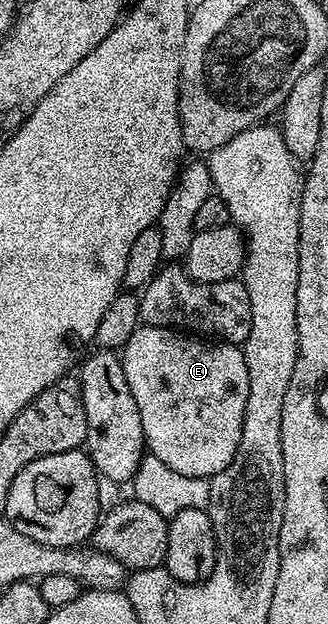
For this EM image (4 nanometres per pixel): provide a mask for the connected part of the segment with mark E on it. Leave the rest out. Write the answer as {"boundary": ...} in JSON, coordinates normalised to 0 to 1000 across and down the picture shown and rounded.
{"boundary":[[[427,521],[369,558],[366,574],[387,601],[390,622],[415,639],[436,681],[442,721],[488,732],[500,745],[561,758],[561,764],[640,768],[665,761],[720,732],[744,688],[744,655],[756,649],[756,585],[738,556],[674,546],[601,550],[601,542],[524,524]]]}

